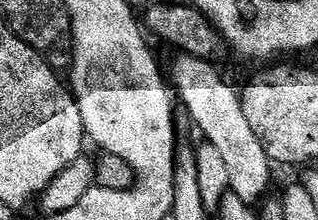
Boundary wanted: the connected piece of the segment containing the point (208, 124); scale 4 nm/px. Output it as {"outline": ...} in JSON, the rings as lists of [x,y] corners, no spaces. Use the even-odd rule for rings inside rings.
{"outline":[[[179,55],[176,58],[171,65],[171,77],[169,73],[170,84],[177,92],[178,100],[181,103],[183,100],[187,107],[192,123],[203,132],[202,140],[217,147],[223,162],[227,164],[231,192],[248,203],[263,201],[271,189],[269,187],[273,163],[269,155],[265,155],[261,139],[257,139],[253,127],[249,127],[249,119],[245,119],[245,107],[240,90],[234,89],[219,74],[218,64],[186,55]]]}

